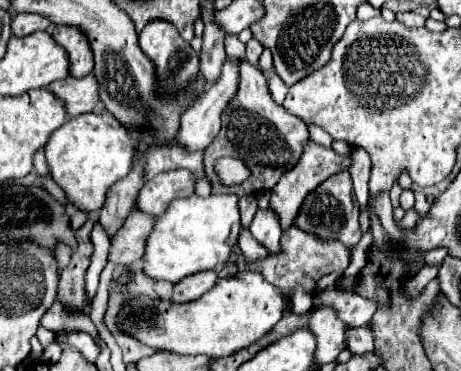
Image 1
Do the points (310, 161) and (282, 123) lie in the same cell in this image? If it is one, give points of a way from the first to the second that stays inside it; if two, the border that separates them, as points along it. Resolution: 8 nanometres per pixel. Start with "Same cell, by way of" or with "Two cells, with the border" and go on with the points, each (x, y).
Two cells, with the border (270, 191), (277, 185), (279, 179), (301, 158), (304, 146), (310, 139)

